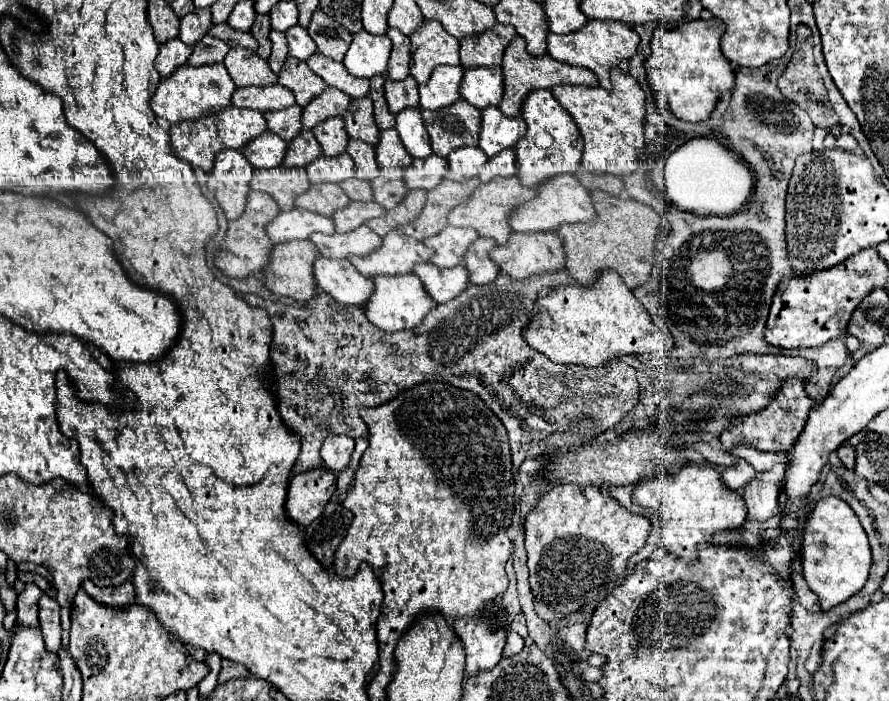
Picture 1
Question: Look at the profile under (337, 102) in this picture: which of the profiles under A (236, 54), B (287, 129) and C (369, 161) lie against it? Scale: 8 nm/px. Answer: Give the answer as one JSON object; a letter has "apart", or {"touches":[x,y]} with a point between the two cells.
{"A":"apart","B":{"touches":[301,118]},"C":"apart"}

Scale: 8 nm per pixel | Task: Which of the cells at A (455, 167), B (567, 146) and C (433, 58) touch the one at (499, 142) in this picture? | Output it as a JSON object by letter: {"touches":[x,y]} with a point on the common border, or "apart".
{"A":{"touches":[483,152]},"B":{"touches":[525,132]},"C":"apart"}

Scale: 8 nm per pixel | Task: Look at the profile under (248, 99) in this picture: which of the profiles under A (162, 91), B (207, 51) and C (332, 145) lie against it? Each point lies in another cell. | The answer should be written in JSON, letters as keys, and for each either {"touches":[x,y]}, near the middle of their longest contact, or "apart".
{"A":{"touches":[231,95]},"B":"apart","C":"apart"}

